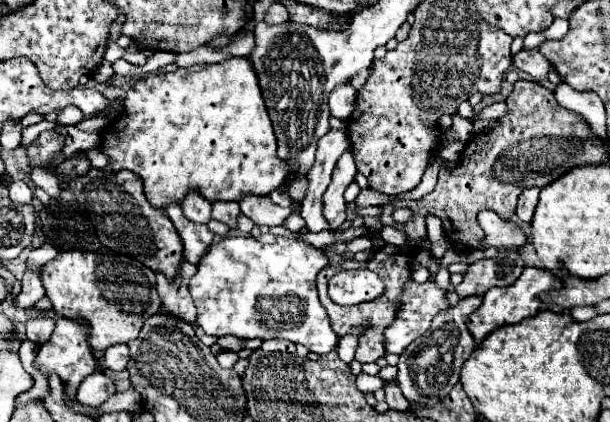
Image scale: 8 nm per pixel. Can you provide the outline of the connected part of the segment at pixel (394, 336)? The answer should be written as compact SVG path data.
M433 280L405 286L399 300L401 310L397 312L397 320L385 330L385 350L393 354L401 354L415 338L425 334L435 314L447 308L445 290L437 288Z

